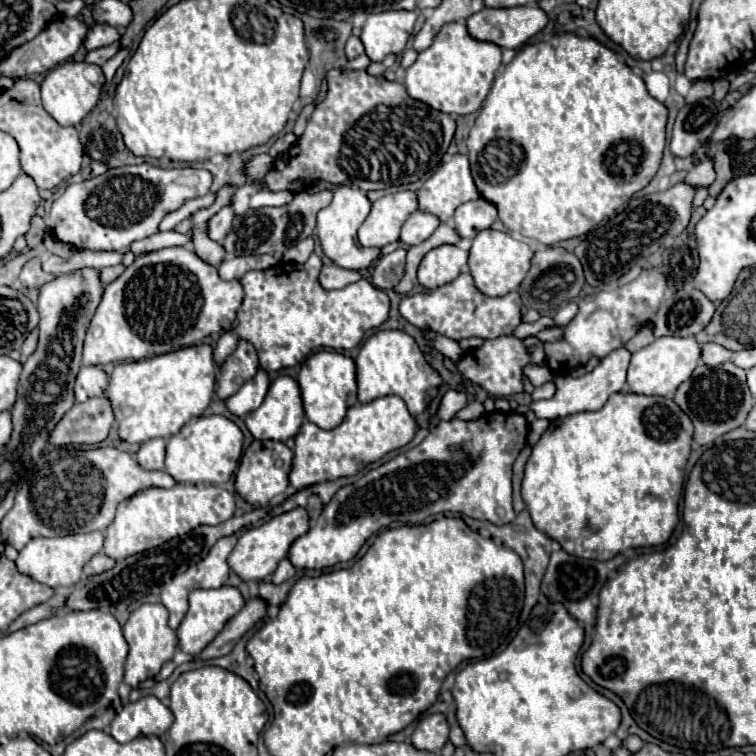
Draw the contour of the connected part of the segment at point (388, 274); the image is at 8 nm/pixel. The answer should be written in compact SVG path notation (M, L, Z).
M397 248L395 252L379 260L371 276L371 282L381 290L391 290L401 280L403 270L405 270L405 248Z

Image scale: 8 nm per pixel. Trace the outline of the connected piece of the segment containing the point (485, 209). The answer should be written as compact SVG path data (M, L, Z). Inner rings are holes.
M477 198L465 202L463 206L459 206L459 210L455 210L453 228L461 238L475 238L481 230L491 228L495 220L497 220L497 208L485 198Z

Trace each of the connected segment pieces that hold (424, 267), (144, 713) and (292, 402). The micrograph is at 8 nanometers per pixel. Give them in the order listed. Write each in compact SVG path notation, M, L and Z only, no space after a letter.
M443 244L439 248L433 248L431 252L427 252L419 264L419 284L427 290L431 288L439 288L447 282L451 282L453 278L457 278L461 274L461 268L467 264L467 252L457 248L455 244Z
M145 696L123 706L123 710L111 722L110 734L123 744L137 736L161 736L169 730L171 722L171 710L159 698Z
M279 376L271 382L271 388L263 400L263 404L249 412L245 418L245 424L249 428L249 432L253 434L253 438L259 440L279 440L285 442L289 438L293 438L299 432L299 426L303 424L303 402L301 402L301 390L295 378L291 376Z

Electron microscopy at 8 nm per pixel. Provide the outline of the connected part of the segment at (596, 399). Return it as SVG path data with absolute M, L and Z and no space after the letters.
M617 348L611 354L607 354L593 372L587 372L585 376L579 376L579 378L559 376L559 378L555 378L555 384L557 384L555 396L549 400L533 402L531 410L535 412L537 418L545 418L545 420L555 420L555 418L563 418L563 416L585 412L585 410L599 410L611 394L619 392L625 386L629 358L631 358L631 352L627 348Z

